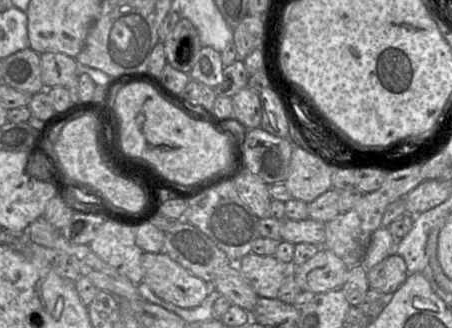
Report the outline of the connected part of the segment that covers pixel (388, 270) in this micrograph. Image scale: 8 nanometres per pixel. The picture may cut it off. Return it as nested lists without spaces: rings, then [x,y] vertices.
[[[392,253],[367,270],[369,289],[391,296],[406,281],[408,275],[404,259],[396,253]]]

